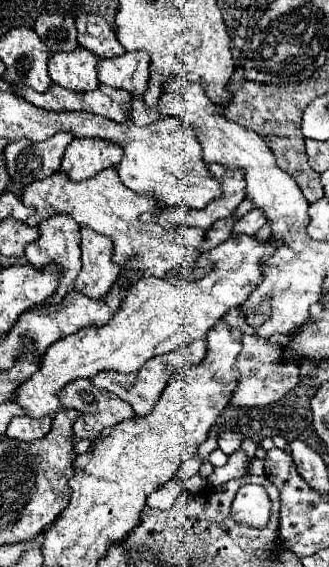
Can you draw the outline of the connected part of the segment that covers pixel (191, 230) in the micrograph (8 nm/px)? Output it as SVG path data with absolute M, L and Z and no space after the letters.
M108 167L106 171L96 173L96 177L86 181L72 181L64 171L56 171L56 175L30 183L24 187L22 203L36 207L42 219L48 219L60 211L66 211L74 217L76 223L88 225L96 233L102 233L112 239L114 243L114 261L124 267L130 265L132 269L148 271L154 277L164 277L168 271L180 269L188 279L198 279L202 273L212 271L212 265L196 267L196 261L200 257L198 247L206 243L206 233L200 227L174 227L164 229L158 223L144 223L140 221L142 213L156 213L162 211L164 205L160 205L158 199L152 199L148 195L136 195L136 191L130 191L120 183L120 177L116 175L116 167Z

